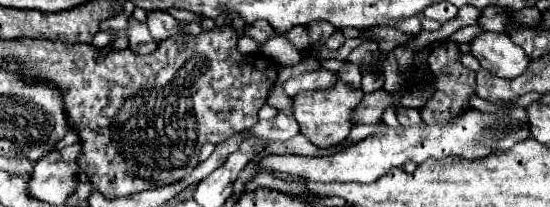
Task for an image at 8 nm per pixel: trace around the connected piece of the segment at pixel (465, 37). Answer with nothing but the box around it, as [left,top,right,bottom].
[454,24,483,43]

